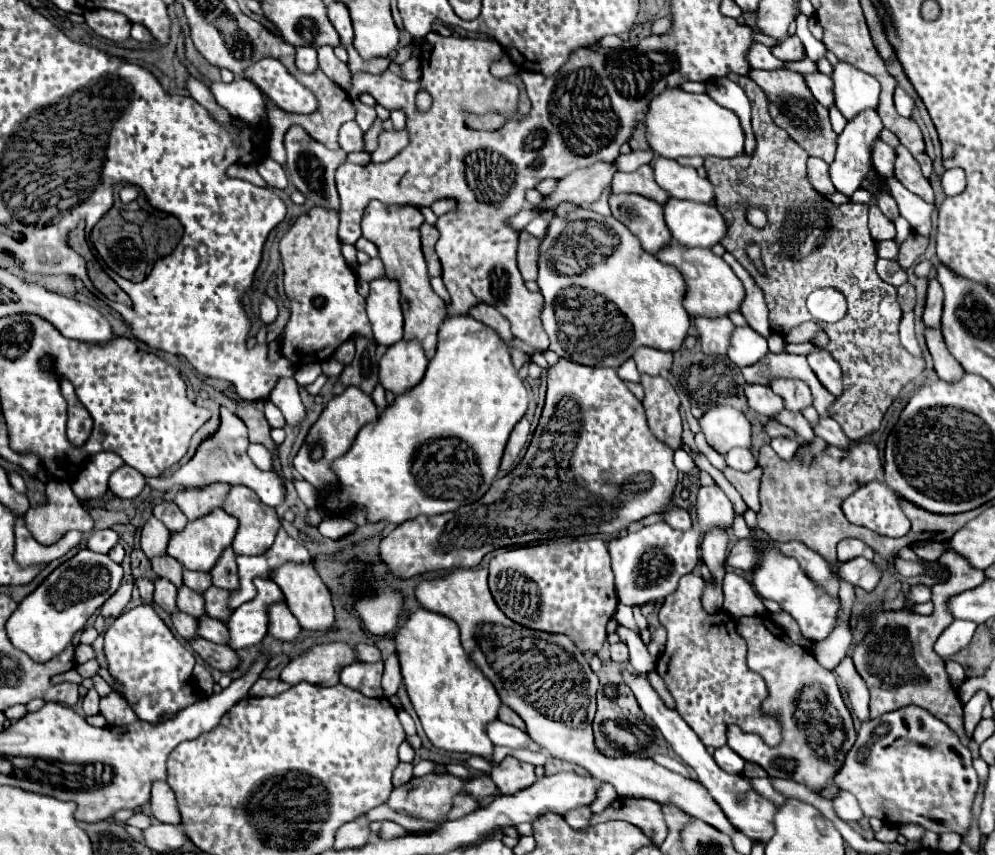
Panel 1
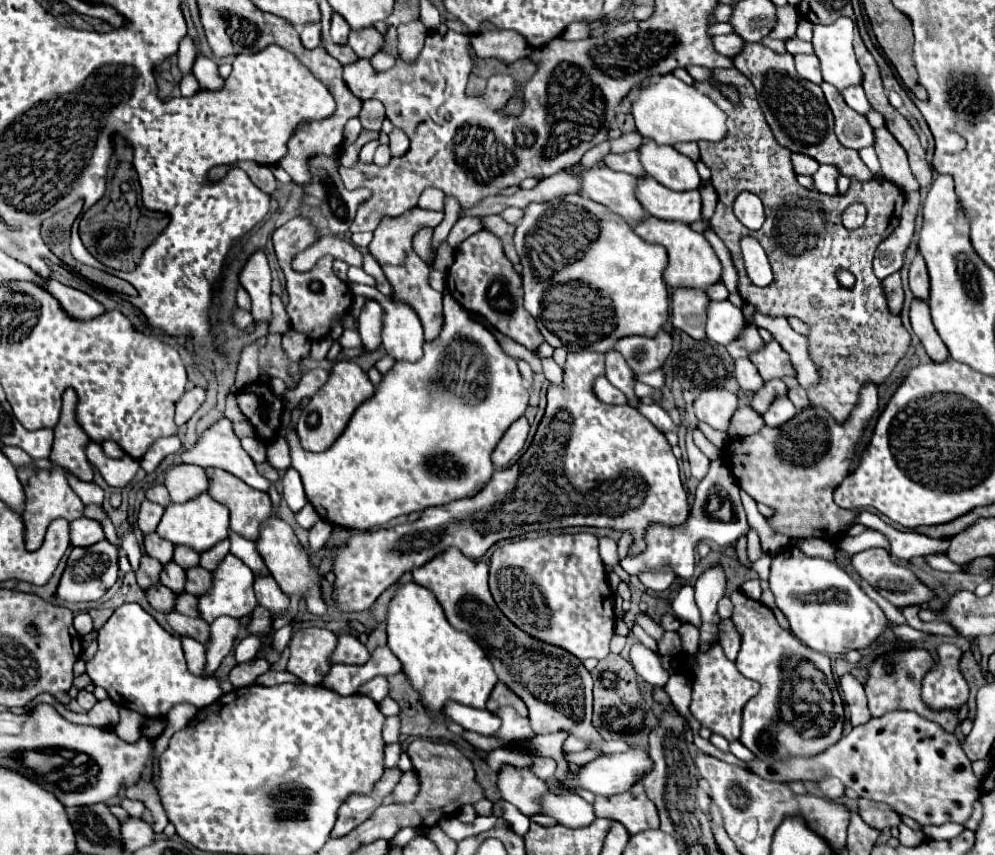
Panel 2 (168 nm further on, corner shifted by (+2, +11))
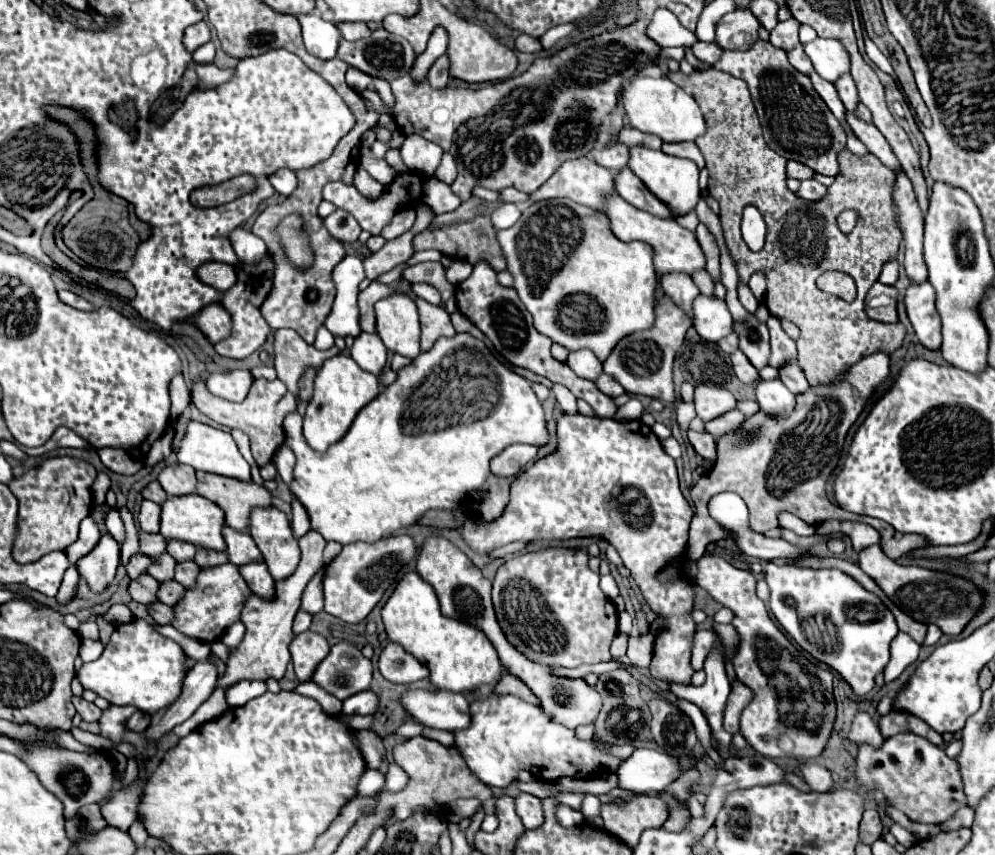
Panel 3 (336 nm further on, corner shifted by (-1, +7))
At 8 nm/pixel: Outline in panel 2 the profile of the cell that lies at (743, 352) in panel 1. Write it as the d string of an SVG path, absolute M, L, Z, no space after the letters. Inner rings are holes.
M713 301L707 307L707 337L719 345L729 345L739 339L747 321L739 307L731 301Z

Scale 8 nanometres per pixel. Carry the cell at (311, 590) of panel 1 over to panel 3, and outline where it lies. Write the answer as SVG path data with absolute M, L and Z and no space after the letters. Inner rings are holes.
M254 507L250 523L248 531L254 537L270 575L280 581L294 573L300 561L300 549L286 515L276 507Z

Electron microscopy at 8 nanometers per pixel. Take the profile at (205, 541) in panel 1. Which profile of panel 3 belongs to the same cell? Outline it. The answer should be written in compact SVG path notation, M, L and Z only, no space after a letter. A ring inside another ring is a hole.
M180 495L180 497L168 497L168 501L162 503L162 517L160 517L160 533L166 539L180 539L188 541L196 547L206 547L214 551L224 551L226 543L222 539L222 527L224 527L224 513L222 509L204 499L202 495Z

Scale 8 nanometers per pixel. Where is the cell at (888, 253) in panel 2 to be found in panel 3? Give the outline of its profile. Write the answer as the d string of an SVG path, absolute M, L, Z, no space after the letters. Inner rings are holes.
M888 261L882 269L882 275L880 275L880 283L884 285L894 285L898 279L898 261Z

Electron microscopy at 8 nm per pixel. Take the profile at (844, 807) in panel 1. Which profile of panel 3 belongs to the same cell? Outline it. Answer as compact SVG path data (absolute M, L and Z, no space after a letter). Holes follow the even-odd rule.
M806 761L804 765L800 765L800 771L812 791L828 791L834 785L830 771L824 765L818 765L814 761Z

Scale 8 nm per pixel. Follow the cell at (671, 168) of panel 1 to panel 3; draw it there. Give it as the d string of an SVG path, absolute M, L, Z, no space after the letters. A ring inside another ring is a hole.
M632 147L630 149L630 159L628 167L636 177L642 179L642 183L648 187L648 191L660 199L662 203L668 205L668 209L674 213L674 217L682 217L690 213L698 199L700 199L700 189L698 189L698 167L690 159L680 159L674 155L666 155L662 151L654 151L648 147Z

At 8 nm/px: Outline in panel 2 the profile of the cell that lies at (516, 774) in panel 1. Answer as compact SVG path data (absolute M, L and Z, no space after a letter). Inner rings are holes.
M501 765L497 787L501 797L515 805L523 815L531 817L541 813L539 797L547 793L547 785L529 767Z

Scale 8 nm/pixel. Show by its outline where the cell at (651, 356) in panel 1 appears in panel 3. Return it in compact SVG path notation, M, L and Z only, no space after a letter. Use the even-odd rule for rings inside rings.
M668 295L654 301L654 315L656 315L656 321L650 329L630 333L622 341L618 341L614 351L604 361L604 373L614 377L624 387L626 393L646 395L652 399L660 399L664 403L676 403L680 427L688 429L688 421L692 421L696 417L694 403L678 401L678 393L674 391L672 367L674 367L676 351L684 343L686 331L692 327L692 321L690 321L690 315L686 311L682 311ZM682 417L688 417L688 419L682 419Z

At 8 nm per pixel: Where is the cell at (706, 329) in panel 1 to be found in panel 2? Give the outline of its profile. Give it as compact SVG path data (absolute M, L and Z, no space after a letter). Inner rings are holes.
M673 289L671 291L671 311L673 311L673 327L685 331L693 339L707 339L705 321L707 321L707 305L711 299L705 293L691 293L689 289Z

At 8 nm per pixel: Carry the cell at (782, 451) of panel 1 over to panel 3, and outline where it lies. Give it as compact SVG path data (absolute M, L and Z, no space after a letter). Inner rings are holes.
M778 379L756 383L756 401L766 413L790 413L790 409L794 409L794 399L794 393L790 393L790 389Z

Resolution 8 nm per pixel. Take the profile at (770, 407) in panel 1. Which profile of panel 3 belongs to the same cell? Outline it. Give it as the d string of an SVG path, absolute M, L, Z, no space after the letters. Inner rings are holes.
M734 351L734 353L730 355L730 359L732 359L734 373L736 373L736 377L738 377L742 383L756 383L756 381L760 381L758 371L754 369L754 365L748 361L748 357L746 357L742 351Z

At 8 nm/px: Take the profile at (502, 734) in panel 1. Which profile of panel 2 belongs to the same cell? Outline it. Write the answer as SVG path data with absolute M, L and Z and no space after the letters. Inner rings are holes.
M447 703L445 705L445 717L463 725L467 731L475 731L479 735L495 735L501 729L501 719L487 711L487 709L475 709L461 703Z

